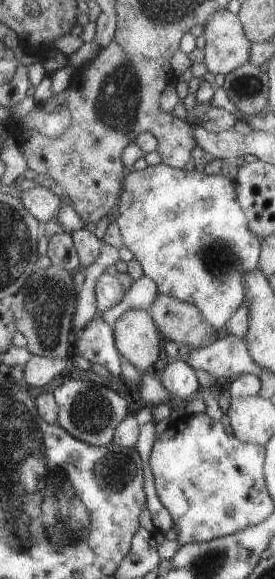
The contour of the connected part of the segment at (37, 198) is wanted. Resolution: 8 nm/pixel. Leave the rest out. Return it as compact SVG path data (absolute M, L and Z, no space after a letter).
M40 186L22 191L20 201L41 223L49 219L56 219L56 214L62 205L62 197L57 197L57 195L53 195L53 191Z

